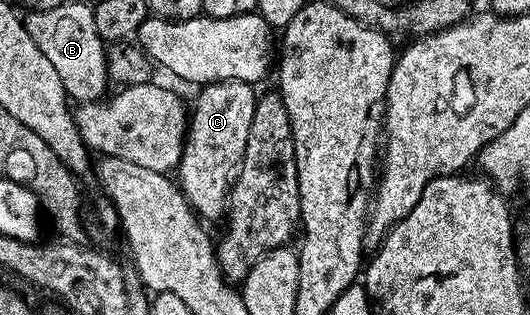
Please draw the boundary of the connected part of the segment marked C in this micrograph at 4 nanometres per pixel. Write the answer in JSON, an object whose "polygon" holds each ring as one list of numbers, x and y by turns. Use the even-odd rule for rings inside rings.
{"polygon":[[213,81,199,90,196,106,191,106,190,120,186,126,184,150,178,166,178,186,185,200,205,222,216,221,225,216,228,208,228,192,232,190,232,182,238,179,240,168,244,162,246,143,252,126,252,116,256,110,258,93,247,81]]}

